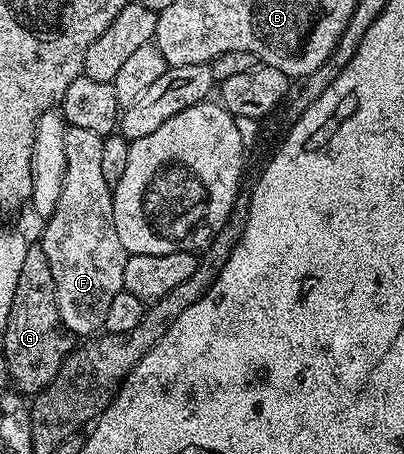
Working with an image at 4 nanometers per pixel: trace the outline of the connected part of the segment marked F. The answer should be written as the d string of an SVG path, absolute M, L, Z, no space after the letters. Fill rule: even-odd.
M68 126L63 139L63 151L67 151L67 171L63 175L63 195L55 211L44 222L39 244L47 263L51 265L51 275L55 278L55 303L59 307L59 319L70 334L78 333L81 339L89 339L100 334L105 328L107 311L115 295L125 288L123 267L127 256L123 243L119 243L119 231L115 231L113 214L113 190L103 179L103 138L95 131L86 131L83 127Z

